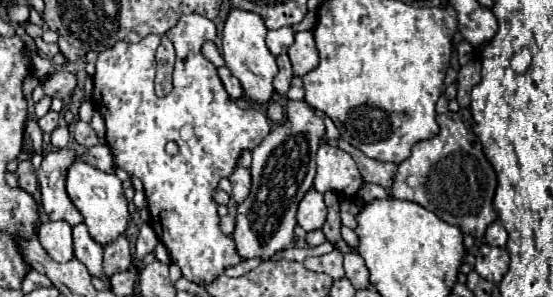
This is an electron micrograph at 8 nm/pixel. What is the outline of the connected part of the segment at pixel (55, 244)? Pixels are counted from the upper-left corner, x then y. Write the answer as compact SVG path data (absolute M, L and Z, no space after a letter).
M44 222L38 228L38 240L42 248L56 260L68 262L74 258L72 226L66 222Z

